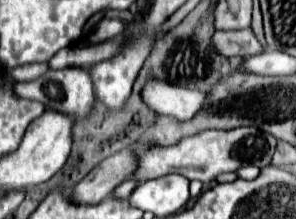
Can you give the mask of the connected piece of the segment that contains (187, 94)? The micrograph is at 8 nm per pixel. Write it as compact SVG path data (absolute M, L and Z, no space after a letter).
M148 80L142 92L142 100L156 114L172 116L176 120L190 120L202 106L206 94L192 92L190 88L176 88L176 84L164 84L164 80Z

